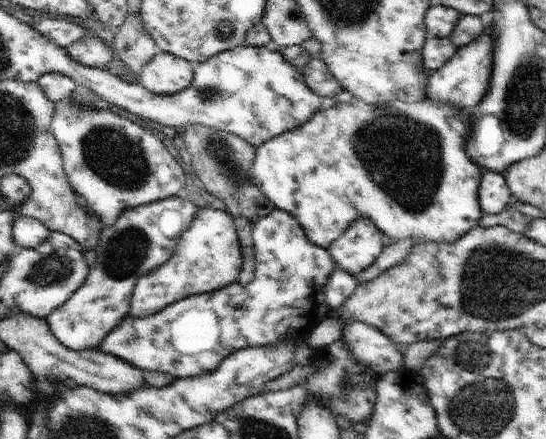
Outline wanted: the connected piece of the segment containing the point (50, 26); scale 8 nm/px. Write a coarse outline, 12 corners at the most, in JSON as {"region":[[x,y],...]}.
{"region":[[63,18],[43,19],[30,27],[59,48],[87,35]]}

